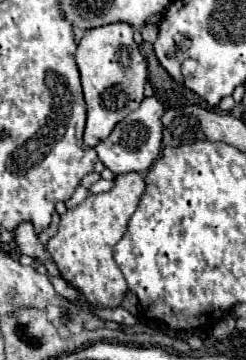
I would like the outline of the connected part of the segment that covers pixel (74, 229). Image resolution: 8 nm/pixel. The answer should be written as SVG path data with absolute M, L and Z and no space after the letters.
M121 174L115 186L103 194L91 194L75 208L61 214L57 234L47 242L47 250L57 264L61 278L81 292L97 308L117 308L127 294L127 282L113 260L113 246L123 238L129 218L145 194L145 180L141 174Z

